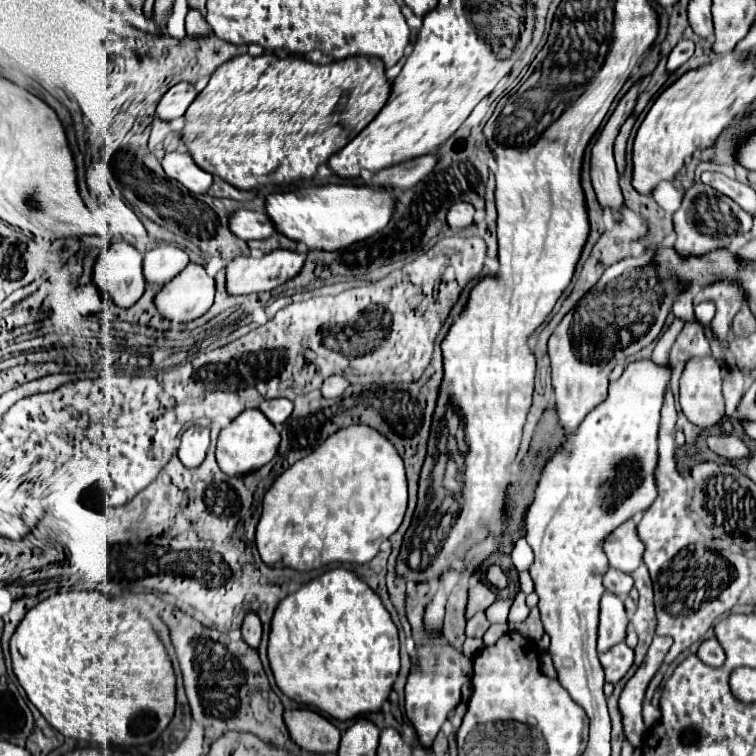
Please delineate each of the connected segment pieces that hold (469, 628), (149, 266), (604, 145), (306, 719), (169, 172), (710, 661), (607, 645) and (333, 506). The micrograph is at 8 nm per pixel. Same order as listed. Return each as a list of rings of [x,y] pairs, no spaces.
[[[484,612],[476,613],[472,618],[467,620],[465,634],[466,637],[482,638],[490,623]]]
[[[162,244],[144,256],[144,278],[150,284],[166,284],[170,282],[186,264],[188,254],[176,246]]]
[[[646,78],[638,80],[618,102],[616,110],[608,118],[606,126],[600,130],[596,144],[592,146],[592,156],[590,156],[590,176],[592,176],[592,186],[596,190],[598,202],[602,206],[608,206],[616,216],[622,210],[622,192],[618,186],[618,172],[614,164],[614,154],[612,146],[614,140],[620,132],[620,126],[626,122],[626,118],[632,114],[638,98],[638,90],[644,84]]]
[[[306,708],[286,710],[284,722],[292,742],[302,750],[324,754],[336,752],[340,746],[340,730],[318,712]]]
[[[174,150],[168,152],[162,158],[162,168],[168,178],[178,180],[182,186],[186,186],[192,194],[204,194],[212,184],[212,174],[204,172],[194,164],[188,152]]]
[[[710,638],[710,640],[702,642],[700,648],[698,648],[698,652],[696,652],[696,656],[706,666],[722,666],[722,662],[724,662],[724,652],[722,652],[722,648],[720,648],[720,644],[718,644],[716,638]]]
[[[604,592],[600,600],[600,624],[598,624],[598,652],[606,652],[626,638],[626,612],[616,594]]]
[[[348,426],[348,428],[340,428],[338,432],[330,434],[314,452],[310,452],[310,456],[306,458],[300,458],[294,466],[290,466],[286,472],[282,472],[274,484],[270,486],[270,490],[264,494],[264,500],[262,500],[262,514],[260,514],[260,520],[258,520],[258,526],[256,526],[256,546],[258,546],[258,554],[262,558],[262,562],[266,562],[266,566],[274,568],[276,564],[282,564],[284,568],[292,568],[296,572],[310,572],[310,570],[316,570],[316,568],[322,568],[322,566],[328,566],[328,564],[366,564],[370,562],[378,550],[380,550],[380,544],[390,538],[402,524],[402,518],[404,518],[404,512],[406,512],[406,502],[408,502],[408,492],[406,492],[406,474],[404,474],[404,462],[402,458],[398,456],[396,448],[374,428],[370,426]]]

